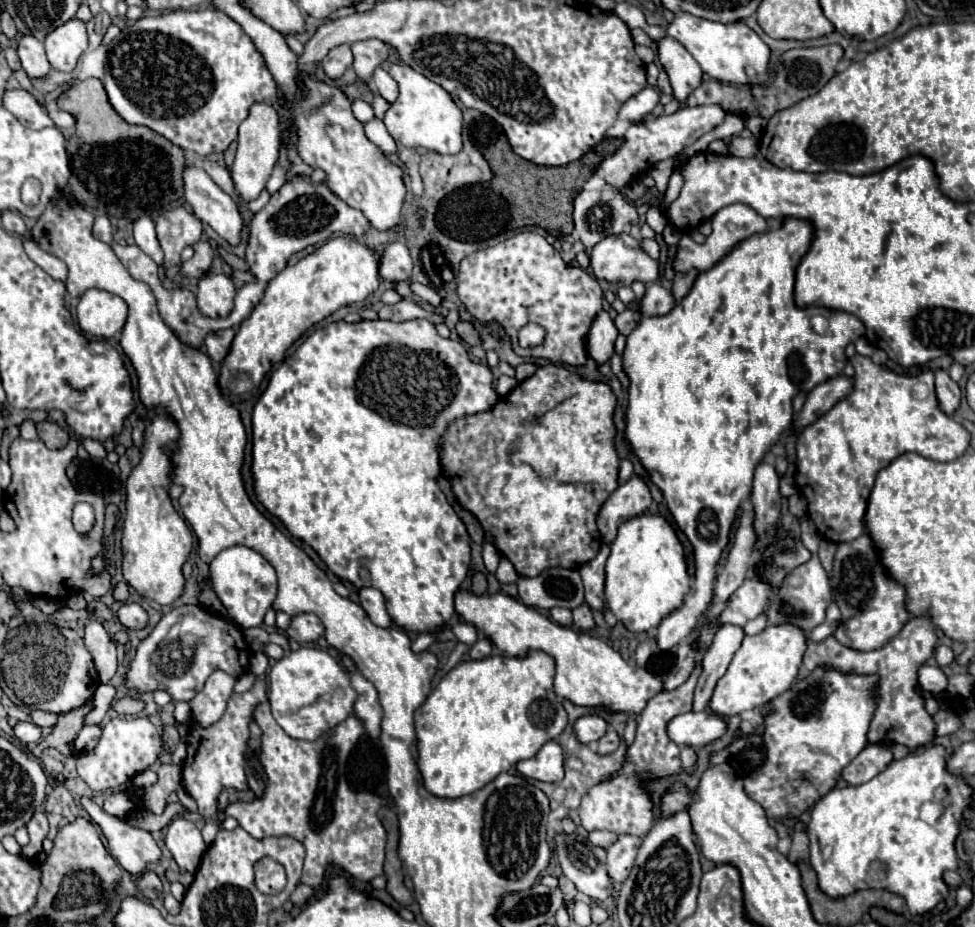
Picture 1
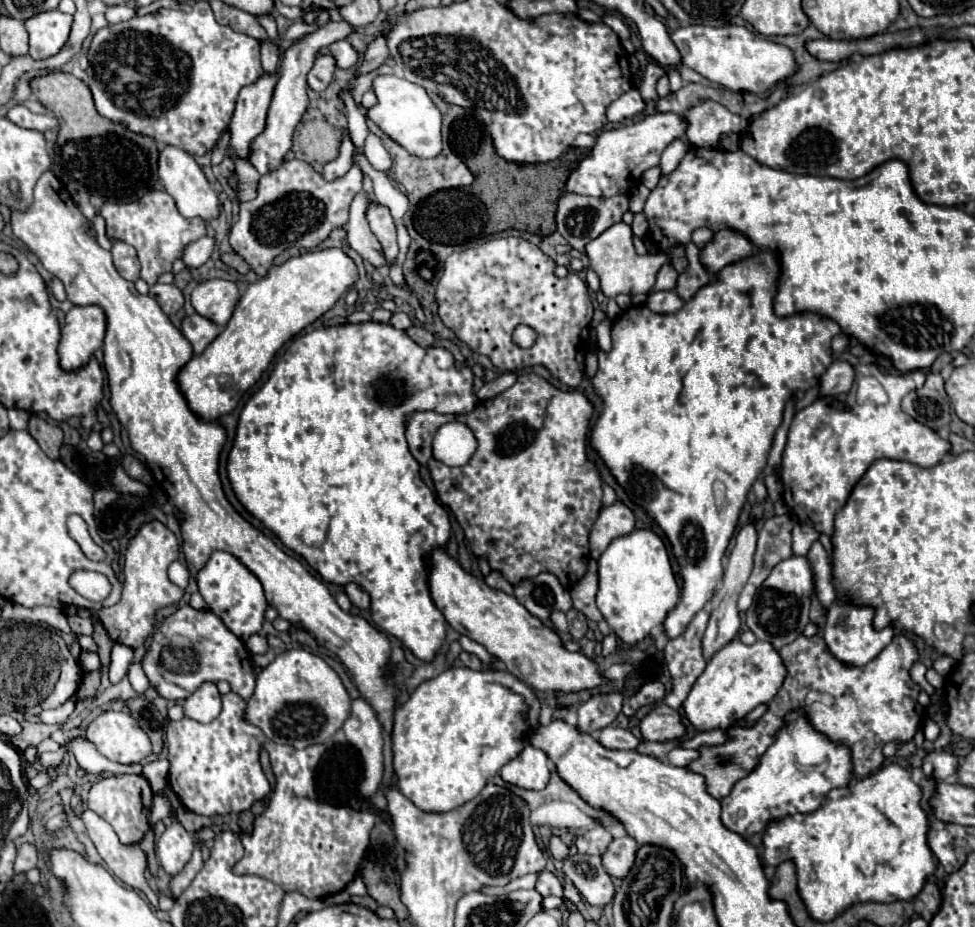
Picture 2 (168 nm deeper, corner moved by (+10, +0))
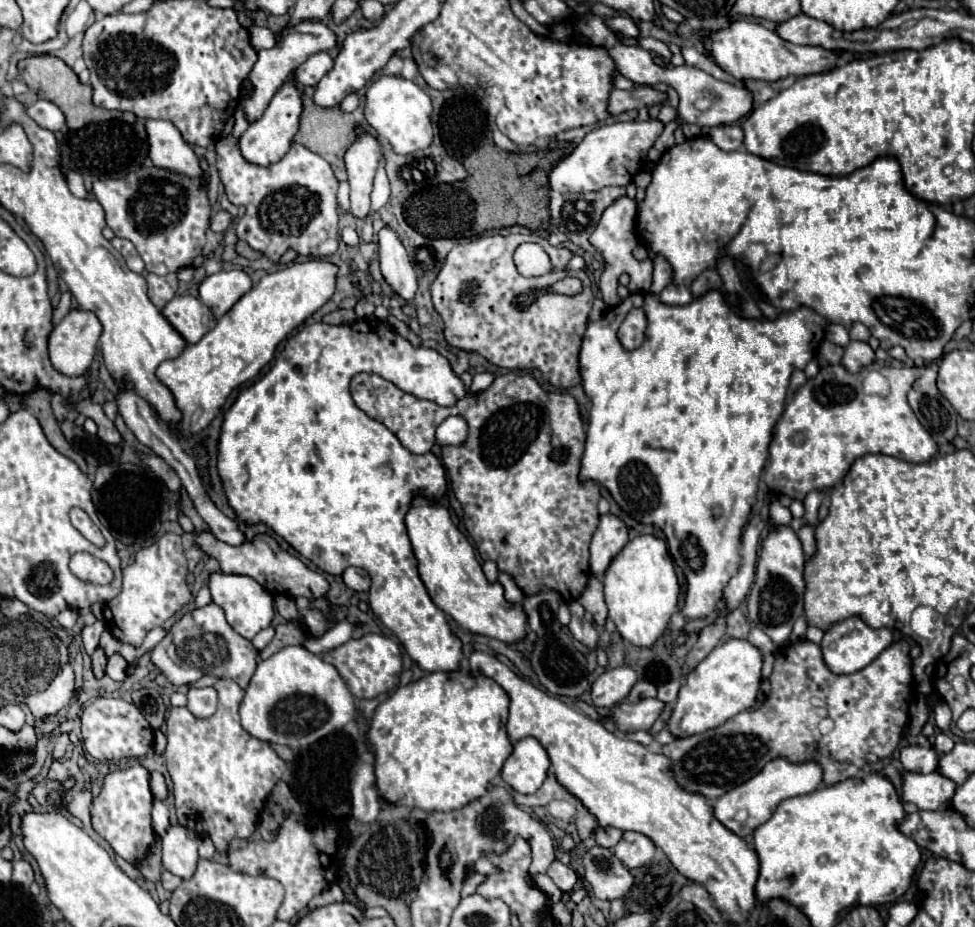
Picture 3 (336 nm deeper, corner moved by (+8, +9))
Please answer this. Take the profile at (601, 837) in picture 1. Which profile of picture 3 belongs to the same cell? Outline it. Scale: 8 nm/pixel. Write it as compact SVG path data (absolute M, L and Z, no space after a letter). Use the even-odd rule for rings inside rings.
M607 827L607 829L595 829L595 837L597 837L597 845L601 847L615 847L619 843L619 839L623 837L621 829L615 827Z

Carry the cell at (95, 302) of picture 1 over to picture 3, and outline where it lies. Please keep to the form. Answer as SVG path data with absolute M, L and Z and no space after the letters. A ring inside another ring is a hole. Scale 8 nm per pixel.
M83 309L69 311L69 315L59 325L55 325L53 331L49 333L47 349L49 349L51 365L65 377L81 377L93 361L101 329L103 327L99 325L99 319L93 313L87 313Z

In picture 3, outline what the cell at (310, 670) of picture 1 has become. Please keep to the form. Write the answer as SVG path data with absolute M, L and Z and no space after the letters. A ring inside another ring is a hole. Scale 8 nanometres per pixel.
M283 647L269 659L259 661L239 713L243 729L253 737L303 749L343 729L355 717L355 697L331 663L325 663L305 647Z

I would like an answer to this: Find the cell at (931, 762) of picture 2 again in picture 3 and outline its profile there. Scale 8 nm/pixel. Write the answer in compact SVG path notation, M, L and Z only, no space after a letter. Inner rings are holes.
M911 745L911 747L901 749L899 761L905 771L933 773L933 771L937 771L937 765L939 765L939 753L933 747Z

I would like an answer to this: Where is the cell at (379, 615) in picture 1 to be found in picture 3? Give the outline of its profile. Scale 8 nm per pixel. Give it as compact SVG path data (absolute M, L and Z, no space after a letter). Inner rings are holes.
M347 567L345 571L343 571L343 581L345 581L345 585L349 587L349 589L353 589L353 591L357 591L357 593L361 593L361 591L369 591L369 575L363 571L363 569L359 569L359 567Z

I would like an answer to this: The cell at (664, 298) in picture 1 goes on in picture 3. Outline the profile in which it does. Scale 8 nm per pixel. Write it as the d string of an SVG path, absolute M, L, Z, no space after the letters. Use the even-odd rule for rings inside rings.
M669 283L661 295L659 295L659 301L665 303L665 305L687 305L693 301L693 295L687 287L683 285L675 285L675 283Z

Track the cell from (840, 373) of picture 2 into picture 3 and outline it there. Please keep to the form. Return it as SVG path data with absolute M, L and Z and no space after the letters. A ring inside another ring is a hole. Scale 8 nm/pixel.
M851 341L843 355L843 363L851 373L865 371L865 367L869 367L873 361L875 361L875 351L863 341Z

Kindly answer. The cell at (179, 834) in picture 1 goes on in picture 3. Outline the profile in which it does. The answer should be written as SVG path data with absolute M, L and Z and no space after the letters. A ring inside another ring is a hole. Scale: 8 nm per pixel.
M181 825L169 827L161 837L163 867L181 879L189 879L197 869L199 837Z

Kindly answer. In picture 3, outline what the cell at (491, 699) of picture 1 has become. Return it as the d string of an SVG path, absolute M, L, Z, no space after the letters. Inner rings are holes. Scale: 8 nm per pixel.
M453 671L453 673L431 673L431 675L425 675L421 677L419 681L415 683L409 683L405 687L399 687L393 695L389 695L383 703L379 703L379 707L375 709L373 713L373 719L369 723L369 731L365 735L365 745L367 749L373 753L375 757L375 787L379 791L379 795L387 801L387 803L393 803L393 805L405 805L405 807L417 807L417 809L423 809L423 811L455 811L455 809L461 809L465 807L467 803L483 797L487 793L487 787L489 787L489 781L499 775L503 763L507 761L507 757L511 755L511 741L507 737L507 731L505 731L505 721L507 721L507 707L509 707L509 697L507 693L495 685L495 681L491 681L489 677L469 677L469 673L463 673L463 671Z

